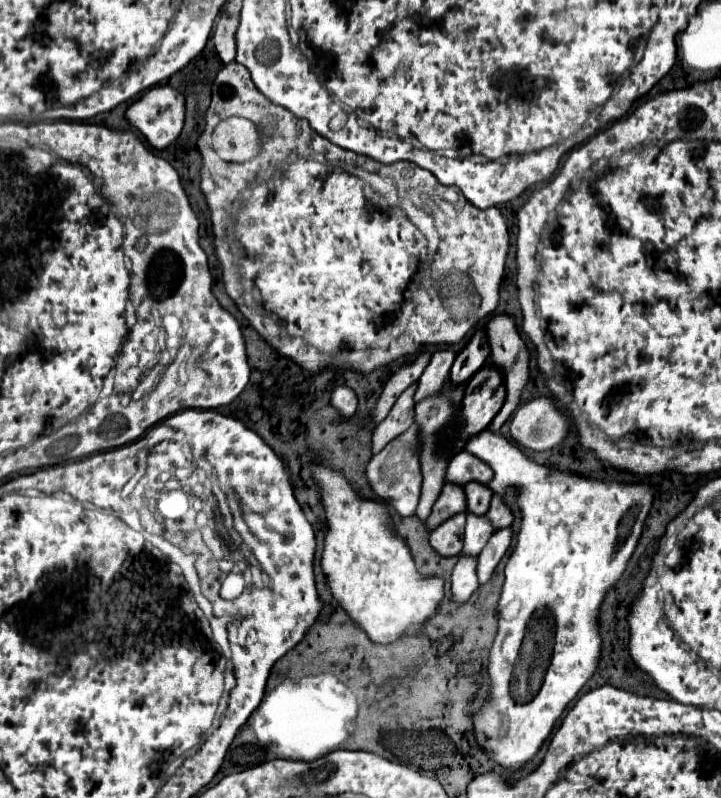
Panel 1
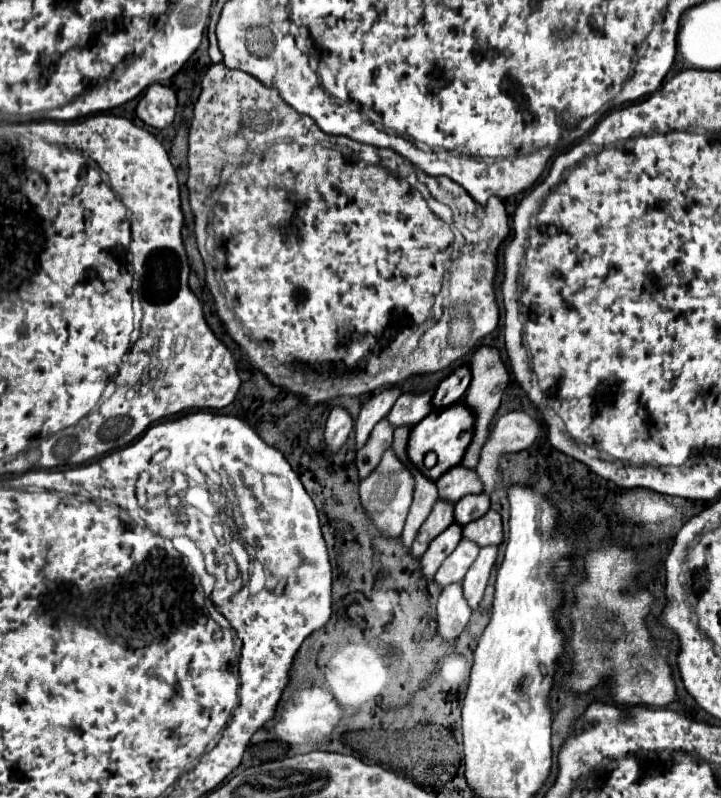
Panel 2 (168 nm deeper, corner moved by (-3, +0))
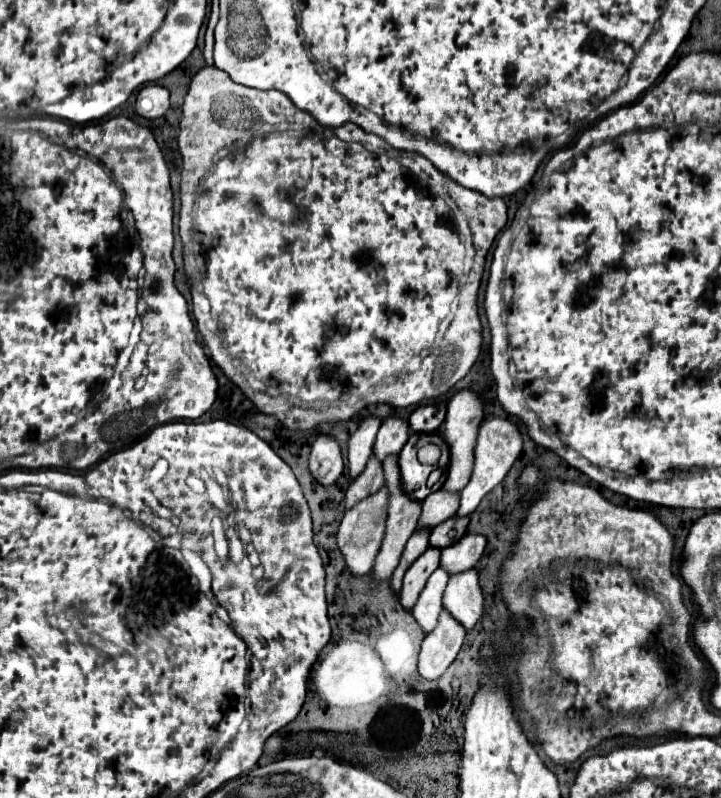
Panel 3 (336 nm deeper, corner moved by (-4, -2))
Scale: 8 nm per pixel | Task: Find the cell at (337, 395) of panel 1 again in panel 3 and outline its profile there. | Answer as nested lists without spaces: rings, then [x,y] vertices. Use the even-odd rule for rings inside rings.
[[[328,434],[318,436],[310,454],[310,472],[314,474],[314,478],[320,484],[328,486],[342,474],[342,470],[344,470],[344,462],[338,440]]]

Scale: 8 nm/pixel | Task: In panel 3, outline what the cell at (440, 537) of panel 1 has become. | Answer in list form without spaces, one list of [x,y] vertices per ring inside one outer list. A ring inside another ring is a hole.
[[[428,548],[406,572],[406,578],[404,578],[404,584],[402,584],[402,590],[400,590],[400,602],[406,610],[410,610],[420,592],[424,590],[426,582],[428,582],[428,576],[438,568],[440,564],[440,554],[442,554],[442,548]]]

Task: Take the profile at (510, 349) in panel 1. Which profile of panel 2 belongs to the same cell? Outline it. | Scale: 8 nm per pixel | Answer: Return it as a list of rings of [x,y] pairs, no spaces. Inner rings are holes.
[[[481,346],[475,354],[473,354],[473,360],[469,364],[471,368],[471,382],[469,382],[469,388],[465,390],[465,396],[463,396],[463,402],[467,404],[467,408],[471,408],[471,412],[475,412],[475,432],[473,432],[473,438],[471,438],[471,444],[467,446],[467,452],[461,460],[461,466],[467,466],[467,468],[475,468],[477,462],[479,462],[479,454],[481,454],[481,448],[487,440],[487,430],[489,430],[489,424],[499,408],[499,402],[501,402],[501,396],[509,384],[509,372],[505,368],[505,364],[501,362],[501,356],[495,348],[487,348],[487,346]]]

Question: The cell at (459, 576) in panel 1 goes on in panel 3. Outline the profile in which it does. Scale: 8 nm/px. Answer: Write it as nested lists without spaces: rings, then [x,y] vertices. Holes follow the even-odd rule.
[[[442,610],[436,628],[422,642],[422,652],[418,662],[420,676],[428,680],[436,680],[438,676],[442,676],[444,670],[456,658],[464,642],[464,636],[466,628],[456,618],[452,618],[448,610]]]

